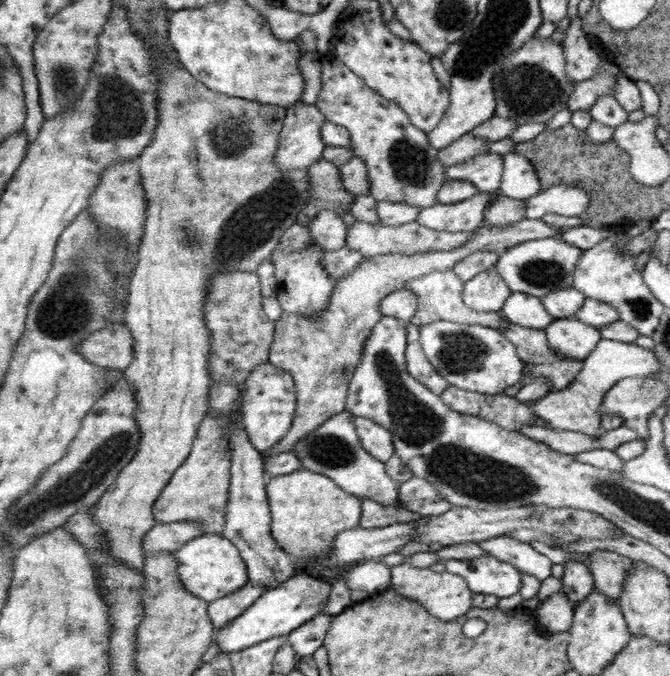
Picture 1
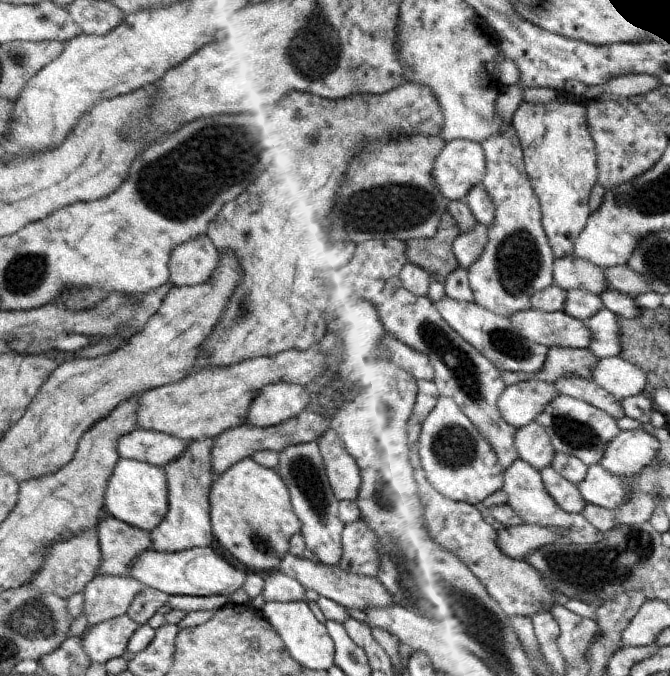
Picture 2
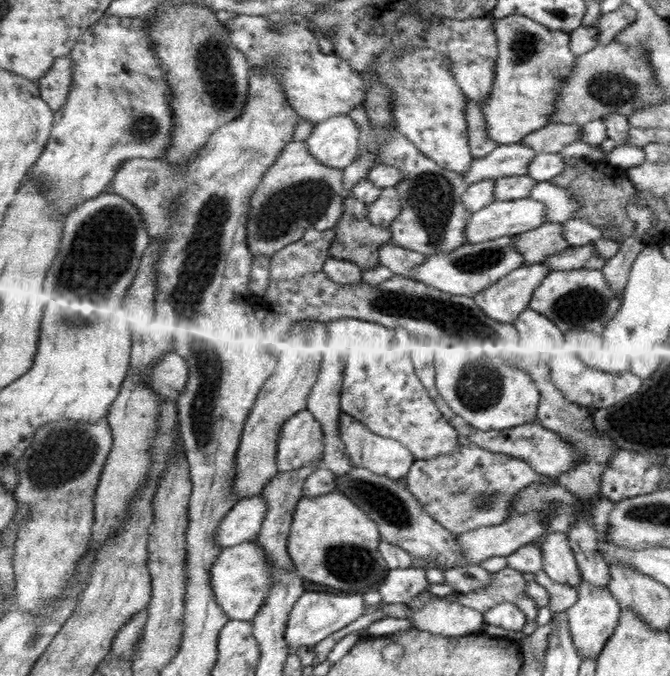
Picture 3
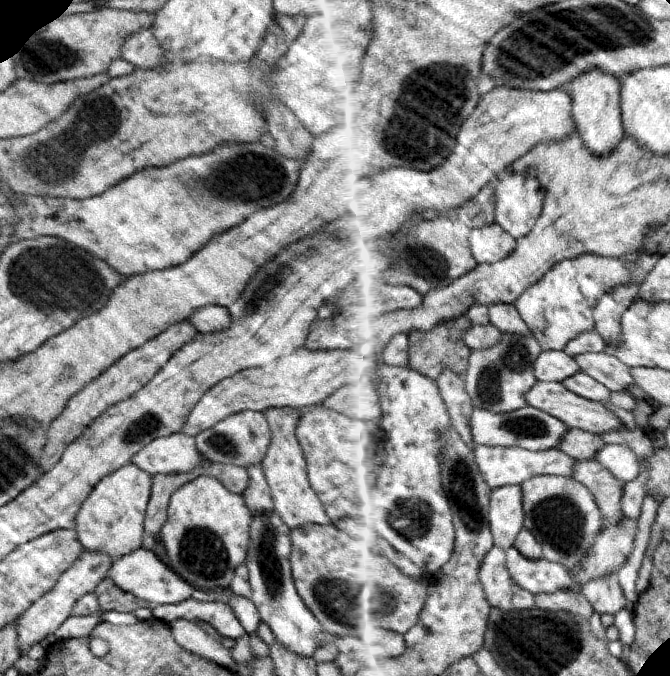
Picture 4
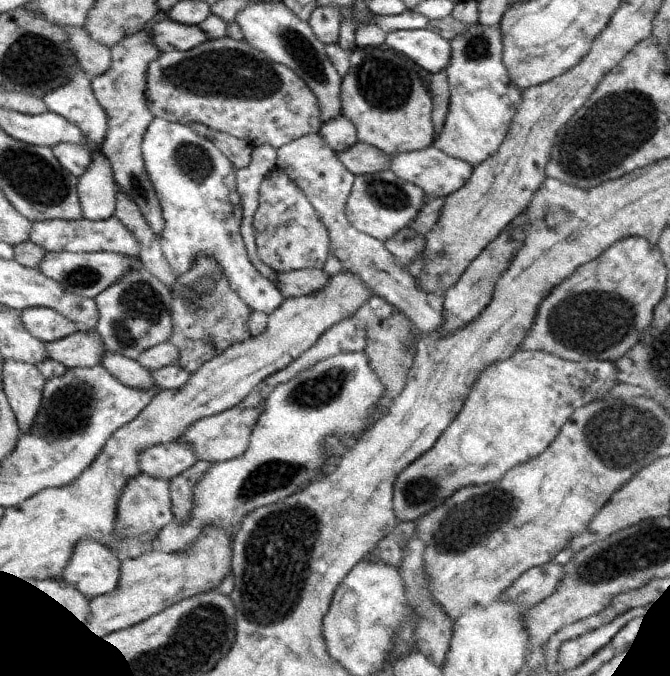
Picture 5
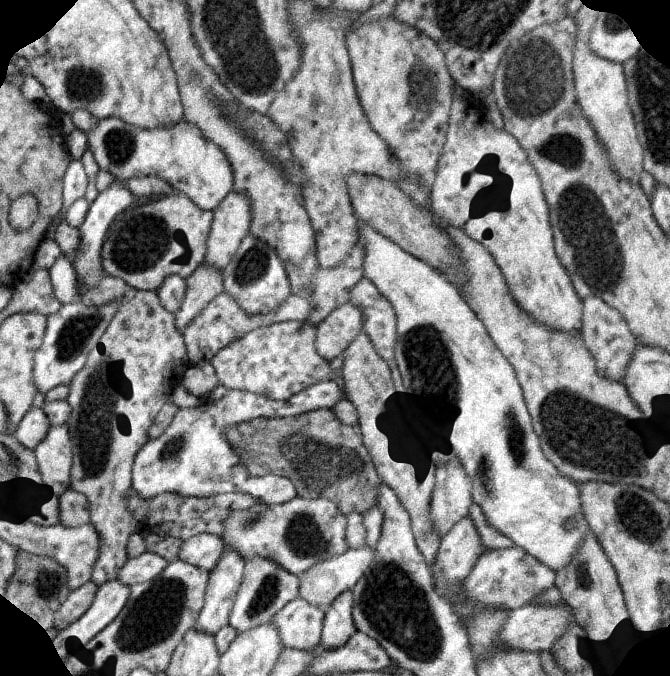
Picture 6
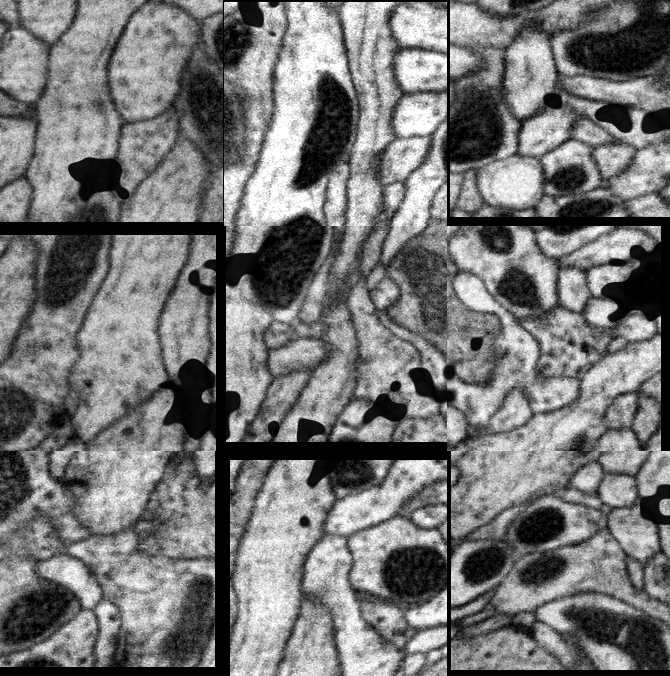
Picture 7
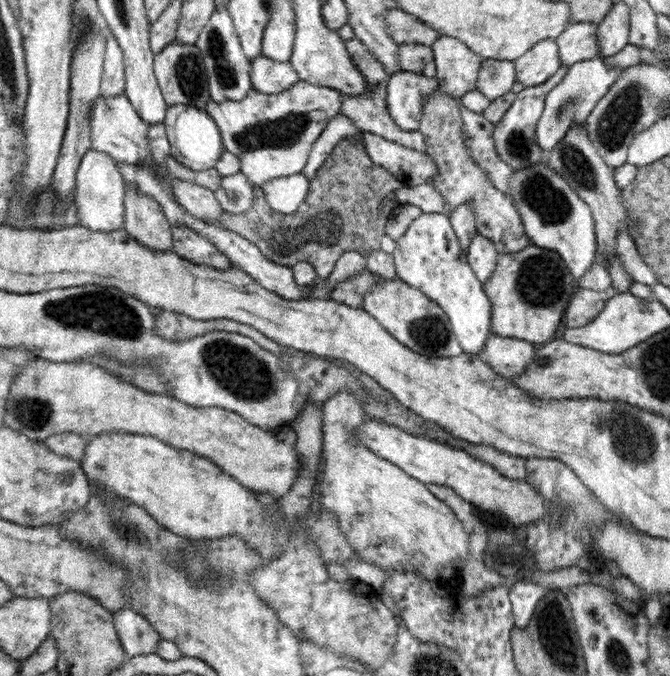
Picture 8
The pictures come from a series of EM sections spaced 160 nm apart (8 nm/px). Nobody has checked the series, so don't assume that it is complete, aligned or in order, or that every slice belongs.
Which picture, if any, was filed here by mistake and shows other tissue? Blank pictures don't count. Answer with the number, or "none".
none

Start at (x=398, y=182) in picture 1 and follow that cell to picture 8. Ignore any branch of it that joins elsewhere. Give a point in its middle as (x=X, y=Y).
(x=268, y=133)

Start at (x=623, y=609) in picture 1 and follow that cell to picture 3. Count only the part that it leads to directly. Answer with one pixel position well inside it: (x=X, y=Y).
(x=650, y=599)

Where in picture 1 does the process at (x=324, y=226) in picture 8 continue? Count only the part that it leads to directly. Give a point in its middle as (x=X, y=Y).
(x=329, y=192)

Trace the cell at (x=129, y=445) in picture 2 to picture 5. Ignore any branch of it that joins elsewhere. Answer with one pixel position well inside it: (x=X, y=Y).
(x=437, y=173)

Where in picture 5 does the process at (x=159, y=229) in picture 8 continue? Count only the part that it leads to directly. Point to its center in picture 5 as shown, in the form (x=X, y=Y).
(x=220, y=435)

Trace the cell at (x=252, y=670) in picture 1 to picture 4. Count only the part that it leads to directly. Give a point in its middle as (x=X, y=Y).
(x=3, y=648)

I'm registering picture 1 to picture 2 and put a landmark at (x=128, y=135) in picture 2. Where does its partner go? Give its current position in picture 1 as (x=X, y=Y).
(x=8, y=286)

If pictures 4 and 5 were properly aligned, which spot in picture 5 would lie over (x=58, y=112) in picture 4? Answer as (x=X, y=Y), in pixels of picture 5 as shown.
(x=632, y=489)

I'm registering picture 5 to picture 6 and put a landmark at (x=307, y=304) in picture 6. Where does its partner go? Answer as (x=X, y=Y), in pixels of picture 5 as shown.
(x=355, y=256)

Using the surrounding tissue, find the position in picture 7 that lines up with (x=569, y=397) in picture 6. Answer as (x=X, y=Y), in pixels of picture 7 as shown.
(x=204, y=149)

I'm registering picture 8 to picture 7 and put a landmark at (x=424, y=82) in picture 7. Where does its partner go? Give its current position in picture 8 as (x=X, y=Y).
(x=71, y=212)

